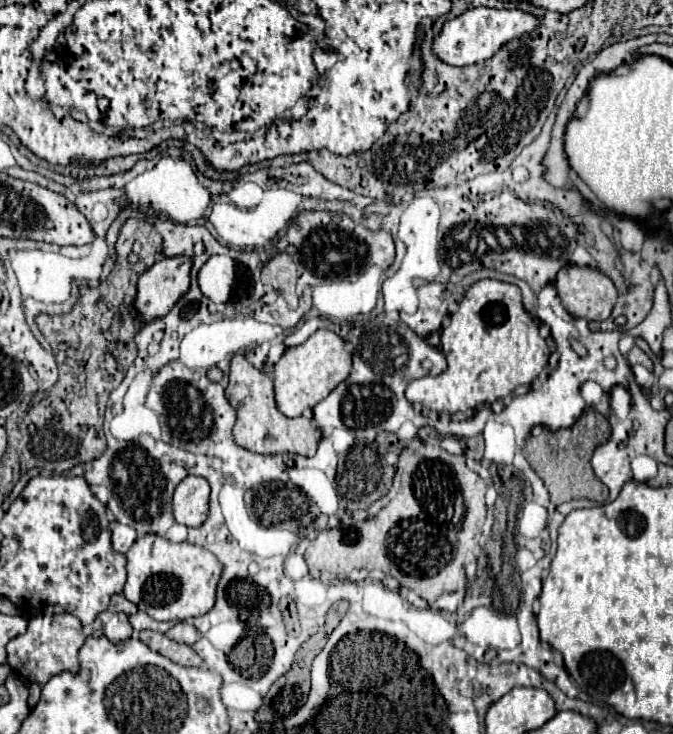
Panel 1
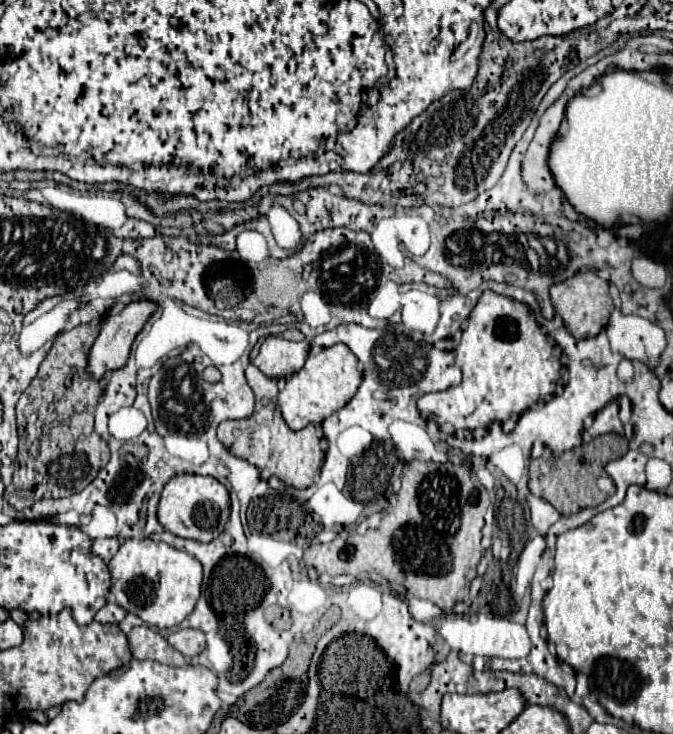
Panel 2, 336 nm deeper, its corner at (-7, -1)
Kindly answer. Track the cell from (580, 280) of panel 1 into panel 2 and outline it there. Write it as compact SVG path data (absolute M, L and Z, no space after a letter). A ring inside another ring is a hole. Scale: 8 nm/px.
M582 270L572 278L560 284L554 284L550 290L550 298L552 298L554 310L562 316L564 326L570 330L574 338L592 338L600 334L606 328L608 318L614 310L612 296L608 292L608 282L602 280L594 270Z

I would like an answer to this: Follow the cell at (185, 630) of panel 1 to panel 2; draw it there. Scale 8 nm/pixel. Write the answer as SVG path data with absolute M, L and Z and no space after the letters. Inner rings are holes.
M184 628L184 630L176 630L168 636L168 644L172 648L176 648L180 654L184 654L186 658L192 658L196 654L200 654L206 646L206 638L200 630L194 628Z

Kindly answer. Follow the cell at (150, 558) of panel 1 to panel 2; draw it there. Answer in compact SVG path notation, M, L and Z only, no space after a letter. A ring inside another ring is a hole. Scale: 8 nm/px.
M152 538L126 540L108 562L112 578L112 596L126 612L142 618L148 626L172 628L178 626L196 606L202 584L202 564L164 542Z

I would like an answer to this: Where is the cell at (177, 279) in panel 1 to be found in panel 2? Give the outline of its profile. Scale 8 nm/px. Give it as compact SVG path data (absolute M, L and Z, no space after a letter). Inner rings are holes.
M138 300L138 302L132 302L132 304L124 306L118 314L108 316L108 320L102 324L100 334L98 334L98 338L92 344L90 354L88 354L88 374L94 380L102 380L106 376L106 372L118 370L126 364L128 354L130 354L130 346L132 346L136 334L142 330L142 326L154 314L154 310L156 310L156 304L152 304L148 300Z

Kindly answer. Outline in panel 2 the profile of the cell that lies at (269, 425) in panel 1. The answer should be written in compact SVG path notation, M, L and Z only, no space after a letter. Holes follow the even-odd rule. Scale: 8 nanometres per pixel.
M248 364L246 368L246 380L256 396L256 408L254 414L244 420L228 420L220 422L218 426L218 440L234 454L236 458L244 458L246 462L252 462L260 470L270 470L272 476L280 478L284 484L294 488L308 488L314 484L316 474L320 472L322 456L320 456L320 438L316 432L316 426L308 426L306 432L294 432L286 426L280 408L276 404L278 386L276 380L264 376L256 366Z

